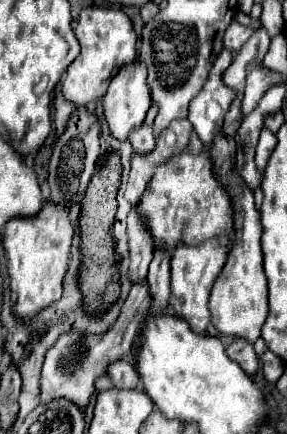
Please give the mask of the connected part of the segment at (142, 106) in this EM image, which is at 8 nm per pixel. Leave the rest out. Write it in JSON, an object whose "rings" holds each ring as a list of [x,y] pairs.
{"rings":[[[136,59],[134,63],[122,67],[110,81],[108,93],[104,95],[102,103],[104,103],[104,117],[108,121],[108,129],[112,137],[116,137],[118,141],[126,141],[128,133],[142,125],[146,111],[150,109],[150,89],[146,83],[146,65]]]}

